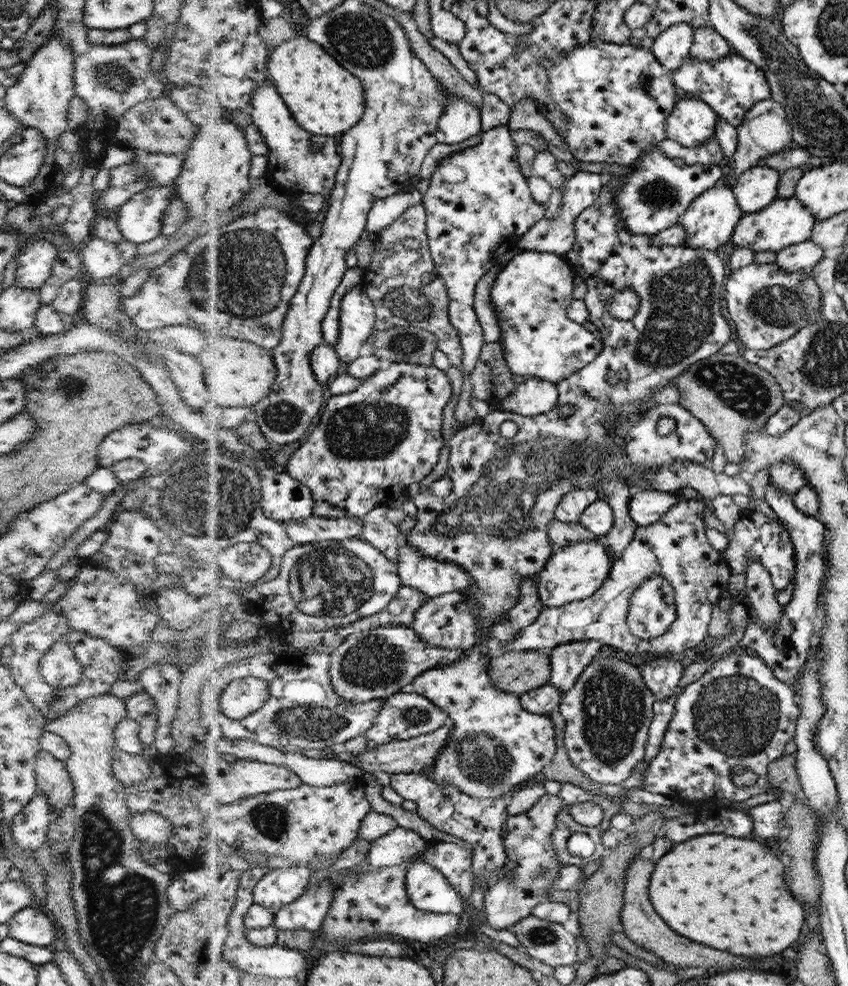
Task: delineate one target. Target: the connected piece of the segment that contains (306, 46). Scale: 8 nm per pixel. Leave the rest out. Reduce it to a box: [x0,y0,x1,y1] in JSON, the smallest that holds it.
[269,37,367,137]

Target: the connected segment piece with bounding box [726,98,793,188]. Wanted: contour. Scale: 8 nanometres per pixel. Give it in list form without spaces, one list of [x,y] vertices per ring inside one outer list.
[[[772,98],[764,99],[756,103],[755,106],[747,112],[743,123],[737,126],[737,128],[739,147],[736,150],[735,158],[727,165],[732,170],[731,174],[727,177],[728,185],[726,185],[730,188],[736,184],[737,179],[743,175],[746,170],[756,166],[760,159],[784,150],[793,142],[792,130],[786,111],[779,102],[776,102]]]

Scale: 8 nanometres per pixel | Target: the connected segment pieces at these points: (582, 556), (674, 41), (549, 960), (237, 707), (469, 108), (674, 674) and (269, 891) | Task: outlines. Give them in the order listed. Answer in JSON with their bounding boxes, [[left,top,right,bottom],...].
[[538,539,615,607],[651,24,695,72],[511,915,579,966],[221,676,271,720],[436,92,482,144],[639,658,684,700],[255,867,314,912]]

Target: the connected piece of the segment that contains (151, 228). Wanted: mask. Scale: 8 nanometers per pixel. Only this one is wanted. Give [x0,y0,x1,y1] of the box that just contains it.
[113,184,175,245]

